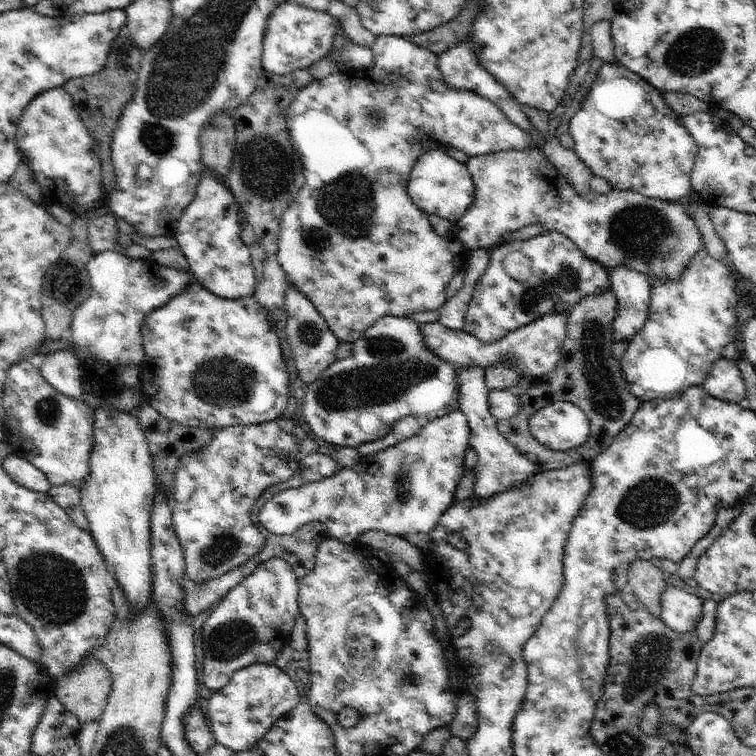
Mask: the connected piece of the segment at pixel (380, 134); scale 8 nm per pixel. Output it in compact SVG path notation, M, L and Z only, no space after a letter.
M378 36L371 46L374 60L367 69L353 70L350 73L341 72L340 74L329 74L326 78L314 81L305 86L289 106L286 115L286 128L290 132L292 146L299 155L304 172L304 186L296 194L294 202L288 206L288 210L280 218L280 232L278 232L278 264L286 273L286 280L290 286L294 286L300 294L304 294L318 314L324 318L330 332L339 338L342 342L351 345L359 338L364 336L364 332L370 328L377 320L385 316L411 317L414 312L426 312L439 310L446 304L447 288L452 278L460 271L467 271L472 250L468 250L458 236L452 230L444 236L436 236L432 228L428 215L422 212L411 200L410 195L405 192L407 188L410 172L418 160L428 150L436 148L445 149L454 147L462 150L469 157L482 156L488 153L497 153L500 151L517 150L523 151L530 147L534 133L520 130L510 119L487 98L482 98L474 92L467 90L454 90L448 86L442 78L442 72L439 69L438 55L432 53L429 49L419 47L409 41L407 37L398 36Z

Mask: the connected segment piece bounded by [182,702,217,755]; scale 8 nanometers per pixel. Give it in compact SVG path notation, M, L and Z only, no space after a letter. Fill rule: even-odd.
M197 703L192 708L192 712L182 718L184 736L186 736L186 740L192 747L192 750L199 755L208 753L208 750L217 743L206 722L204 722L205 716L202 703Z

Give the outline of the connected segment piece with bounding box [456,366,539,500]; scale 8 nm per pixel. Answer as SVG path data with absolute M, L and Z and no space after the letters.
M482 366L474 368L457 367L458 390L459 390L459 410L466 414L470 426L470 446L477 454L476 464L473 467L476 474L476 484L474 484L474 497L480 500L488 500L500 492L506 492L510 488L524 486L530 476L534 476L539 468L532 464L528 458L518 452L515 446L498 432L496 418L488 410L489 388L486 386L485 369Z

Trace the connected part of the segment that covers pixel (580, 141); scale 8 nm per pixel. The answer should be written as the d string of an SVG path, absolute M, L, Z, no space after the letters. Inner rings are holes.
M603 62L589 93L564 129L574 140L576 156L593 175L606 179L612 190L634 191L666 202L683 202L693 191L691 174L699 147L680 122L682 116L666 104L662 93L646 79L631 75L626 66Z

